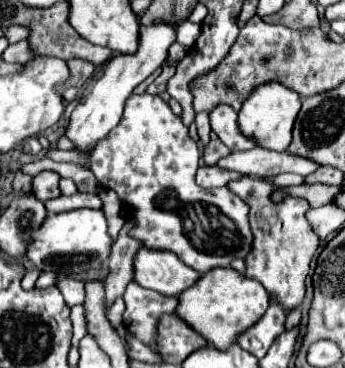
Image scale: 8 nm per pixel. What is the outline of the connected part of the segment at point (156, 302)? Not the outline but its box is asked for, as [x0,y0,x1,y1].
[123,282,179,346]

